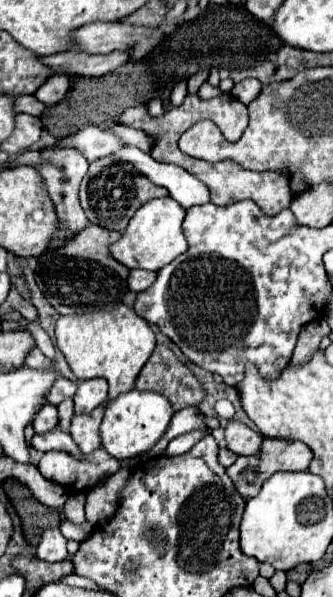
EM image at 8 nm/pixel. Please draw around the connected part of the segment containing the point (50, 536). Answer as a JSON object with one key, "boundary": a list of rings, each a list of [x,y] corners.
{"boundary":[[[47,529],[41,535],[41,541],[37,545],[37,557],[41,561],[63,561],[69,553],[65,547],[67,539],[59,533],[59,529]]]}

